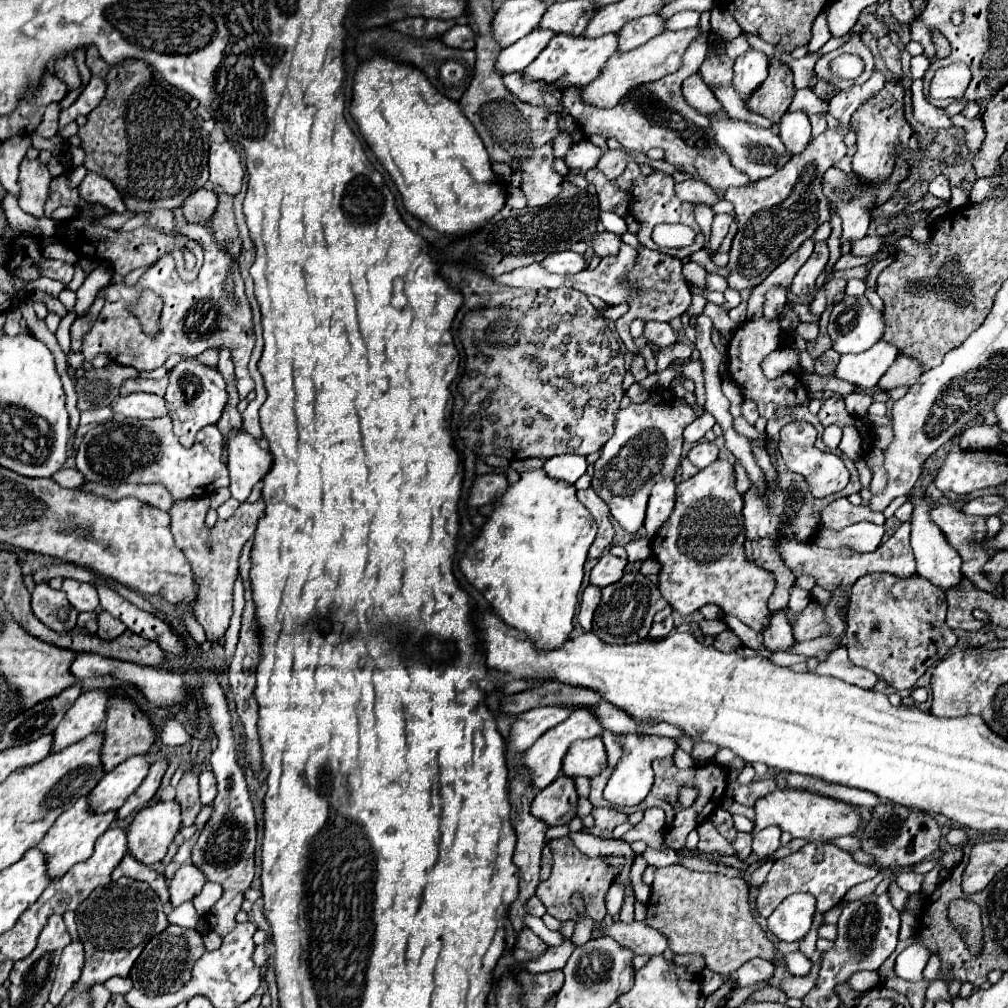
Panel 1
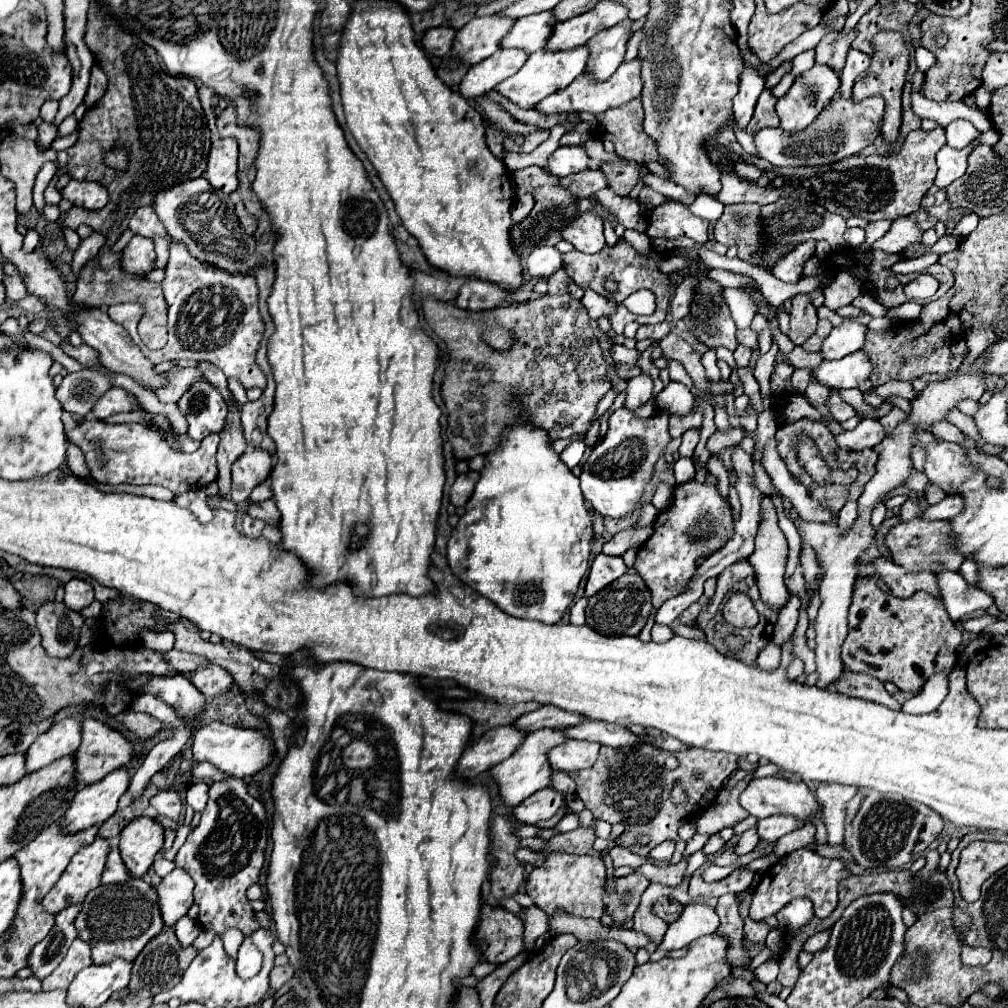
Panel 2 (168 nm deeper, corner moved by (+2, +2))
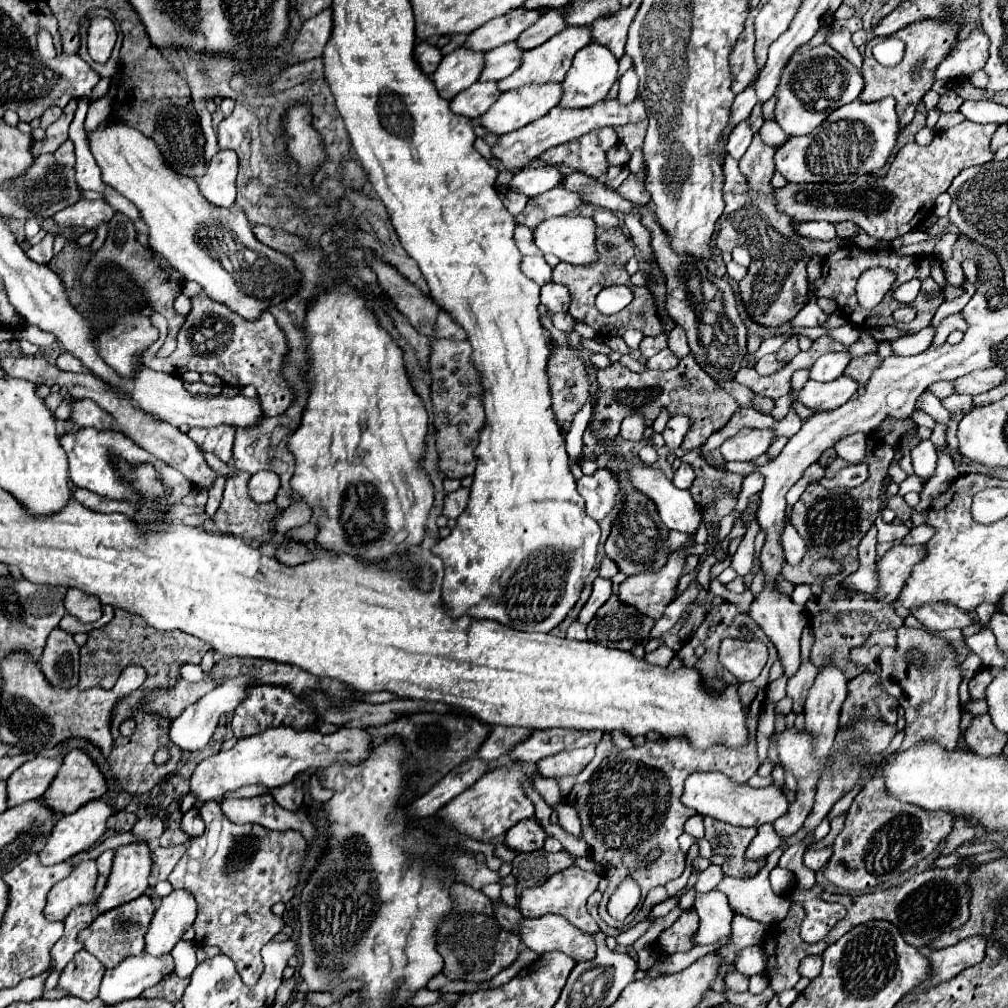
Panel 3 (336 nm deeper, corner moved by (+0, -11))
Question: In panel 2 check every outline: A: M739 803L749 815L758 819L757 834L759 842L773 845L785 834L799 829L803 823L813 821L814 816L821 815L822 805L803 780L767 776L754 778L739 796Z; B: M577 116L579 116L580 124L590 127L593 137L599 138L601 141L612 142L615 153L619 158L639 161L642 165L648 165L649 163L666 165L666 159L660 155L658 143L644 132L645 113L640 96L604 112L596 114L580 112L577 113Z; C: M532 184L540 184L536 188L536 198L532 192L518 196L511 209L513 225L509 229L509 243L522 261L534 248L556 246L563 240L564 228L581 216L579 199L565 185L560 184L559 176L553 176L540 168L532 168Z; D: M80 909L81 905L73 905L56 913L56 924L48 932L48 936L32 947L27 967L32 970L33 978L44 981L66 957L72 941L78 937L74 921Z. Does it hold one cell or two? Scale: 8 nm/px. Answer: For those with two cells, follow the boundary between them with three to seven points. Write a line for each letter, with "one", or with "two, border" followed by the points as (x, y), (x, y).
A: two, border (758, 819), (775, 814), (786, 814), (792, 815), (802, 823)
B: one
C: two, border (535, 198), (535, 202), (528, 214), (513, 223)
D: one

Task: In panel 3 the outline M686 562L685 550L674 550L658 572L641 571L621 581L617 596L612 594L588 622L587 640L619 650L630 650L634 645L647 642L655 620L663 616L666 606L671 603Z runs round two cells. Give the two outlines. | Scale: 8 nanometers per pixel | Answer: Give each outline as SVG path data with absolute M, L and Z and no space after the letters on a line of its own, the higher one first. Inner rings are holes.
M674 550L673 553L671 553L670 558L668 558L666 565L664 565L664 568L660 569L658 572L648 572L648 570L641 571L637 575L627 577L624 581L621 581L619 583L620 589L618 589L617 594L618 601L620 601L623 605L627 605L630 608L638 610L639 613L651 618L651 620L659 620L663 616L666 606L671 603L671 598L677 590L678 580L681 578L680 575L685 569L684 566L686 565L686 562L687 553L685 550Z
M612 594L588 622L587 640L612 649L630 650L647 642L654 625L655 620L623 605Z

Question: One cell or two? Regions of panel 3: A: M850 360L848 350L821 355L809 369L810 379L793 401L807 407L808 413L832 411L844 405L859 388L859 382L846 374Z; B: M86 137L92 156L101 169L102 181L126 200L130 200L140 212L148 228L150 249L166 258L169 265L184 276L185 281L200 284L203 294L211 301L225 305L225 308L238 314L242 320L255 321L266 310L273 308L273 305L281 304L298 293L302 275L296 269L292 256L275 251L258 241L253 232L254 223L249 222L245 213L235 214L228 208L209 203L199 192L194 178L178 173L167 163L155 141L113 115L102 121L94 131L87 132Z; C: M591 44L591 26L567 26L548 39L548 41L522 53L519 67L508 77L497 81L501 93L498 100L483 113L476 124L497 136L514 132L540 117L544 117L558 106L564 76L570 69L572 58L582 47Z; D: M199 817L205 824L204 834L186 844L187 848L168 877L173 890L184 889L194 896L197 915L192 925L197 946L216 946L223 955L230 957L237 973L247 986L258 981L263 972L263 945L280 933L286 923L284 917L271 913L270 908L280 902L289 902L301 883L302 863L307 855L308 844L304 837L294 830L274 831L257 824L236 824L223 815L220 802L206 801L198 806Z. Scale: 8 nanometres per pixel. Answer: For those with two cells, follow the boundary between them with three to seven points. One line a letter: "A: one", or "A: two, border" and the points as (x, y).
A: two, border (845, 373), (832, 380), (823, 382), (809, 380)
B: one
C: two, border (560, 82), (528, 83), (501, 93)
D: one

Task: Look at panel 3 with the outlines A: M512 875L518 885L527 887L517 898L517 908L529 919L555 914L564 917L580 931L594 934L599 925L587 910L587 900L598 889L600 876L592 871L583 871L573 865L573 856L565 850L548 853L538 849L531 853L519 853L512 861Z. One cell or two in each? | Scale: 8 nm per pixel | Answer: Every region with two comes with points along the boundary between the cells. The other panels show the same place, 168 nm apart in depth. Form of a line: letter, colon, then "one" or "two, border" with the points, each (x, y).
A: two, border (572, 864), (555, 872), (538, 886), (527, 888)

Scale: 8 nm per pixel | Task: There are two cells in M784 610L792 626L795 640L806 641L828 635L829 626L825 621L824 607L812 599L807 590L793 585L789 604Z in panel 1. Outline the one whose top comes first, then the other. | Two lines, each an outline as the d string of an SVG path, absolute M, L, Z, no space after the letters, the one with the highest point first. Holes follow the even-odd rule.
M796 584L791 587L788 609L793 611L793 615L797 616L805 610L808 603L811 602L811 596L807 590L802 590L801 587Z
M811 599L800 615L793 615L793 611L788 608L784 610L792 626L795 640L806 641L828 635L829 626L825 621L824 607L815 599Z

